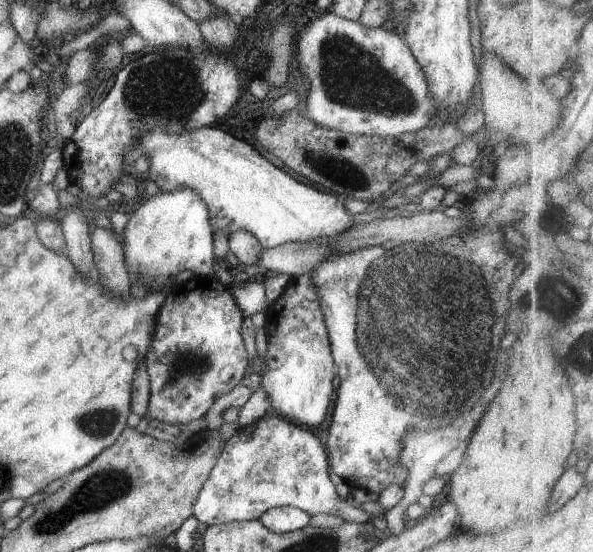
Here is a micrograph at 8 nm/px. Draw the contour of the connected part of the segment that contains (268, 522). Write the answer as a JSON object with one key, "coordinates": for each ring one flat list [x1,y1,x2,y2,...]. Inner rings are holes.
{"coordinates":[[291,506,268,509,259,517,261,525,275,533,291,533,309,526,311,515]]}

